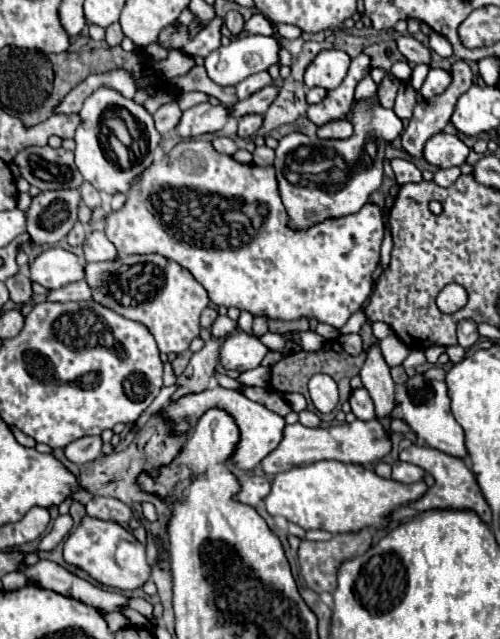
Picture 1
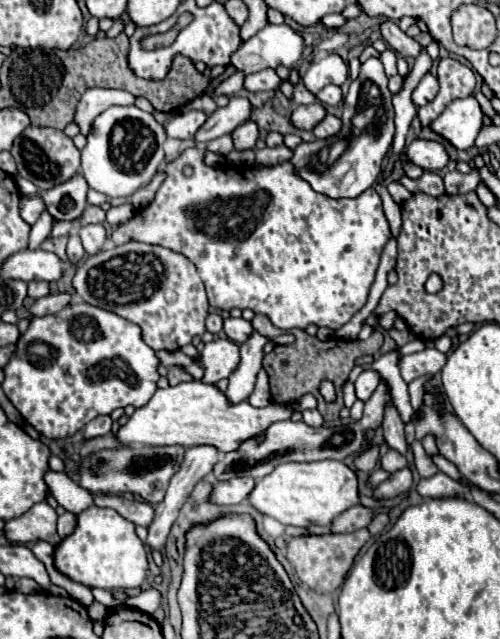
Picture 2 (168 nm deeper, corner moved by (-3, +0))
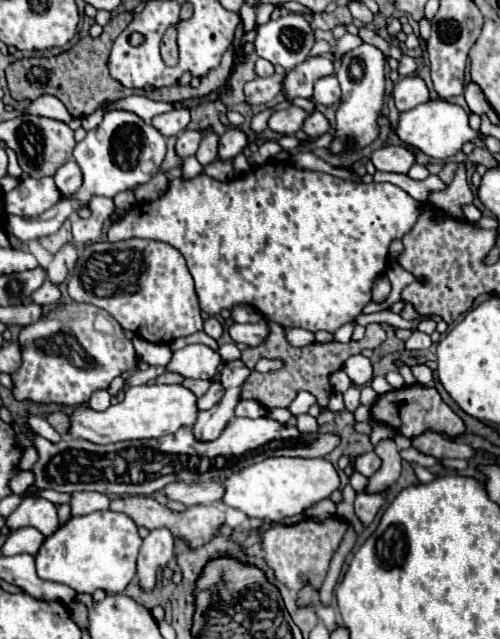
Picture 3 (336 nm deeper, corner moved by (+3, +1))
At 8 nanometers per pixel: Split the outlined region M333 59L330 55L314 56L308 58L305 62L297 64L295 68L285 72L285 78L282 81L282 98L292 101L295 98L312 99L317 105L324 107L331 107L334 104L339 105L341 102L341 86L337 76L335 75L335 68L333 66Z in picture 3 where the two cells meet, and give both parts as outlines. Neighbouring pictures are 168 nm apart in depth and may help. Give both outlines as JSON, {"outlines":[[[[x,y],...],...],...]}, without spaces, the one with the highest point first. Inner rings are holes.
{"outlines":[[[[330,55],[314,56],[305,62],[297,64],[295,68],[285,72],[282,81],[282,98],[292,101],[295,98],[311,99],[313,86],[318,79],[335,73],[333,59]]],[[[335,73],[331,76],[320,78],[313,86],[312,100],[317,105],[331,107],[334,104],[339,105],[341,102],[341,86]]]]}

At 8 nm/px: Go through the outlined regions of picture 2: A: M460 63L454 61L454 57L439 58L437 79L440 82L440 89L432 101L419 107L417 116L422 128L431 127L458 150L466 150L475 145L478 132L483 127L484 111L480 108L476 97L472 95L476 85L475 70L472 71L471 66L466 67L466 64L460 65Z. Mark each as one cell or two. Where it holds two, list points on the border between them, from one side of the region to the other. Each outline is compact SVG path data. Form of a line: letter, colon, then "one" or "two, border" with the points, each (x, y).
A: two, border (471, 95), (452, 100), (430, 126)

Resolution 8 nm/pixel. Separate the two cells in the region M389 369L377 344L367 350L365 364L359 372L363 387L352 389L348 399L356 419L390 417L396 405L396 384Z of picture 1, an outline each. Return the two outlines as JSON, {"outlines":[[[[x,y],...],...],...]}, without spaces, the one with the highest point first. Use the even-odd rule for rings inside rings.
{"outlines":[[[[377,344],[367,350],[366,361],[359,375],[363,387],[372,398],[377,419],[390,417],[396,405],[396,384],[389,369]]],[[[365,387],[352,389],[348,400],[351,404],[351,412],[357,417],[356,419],[370,421],[370,419],[376,418],[374,403]]]]}

